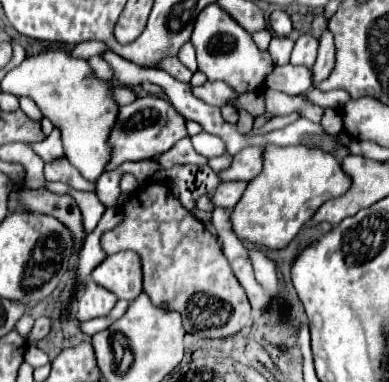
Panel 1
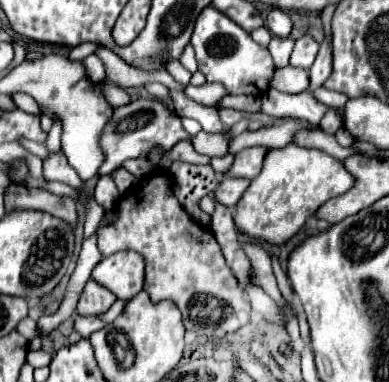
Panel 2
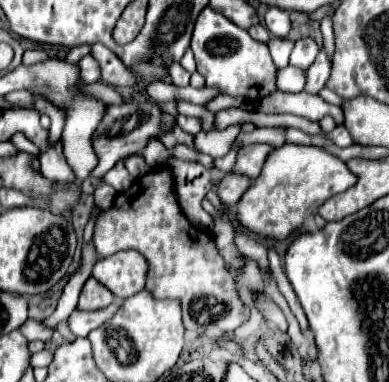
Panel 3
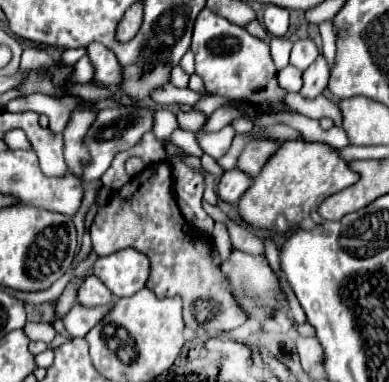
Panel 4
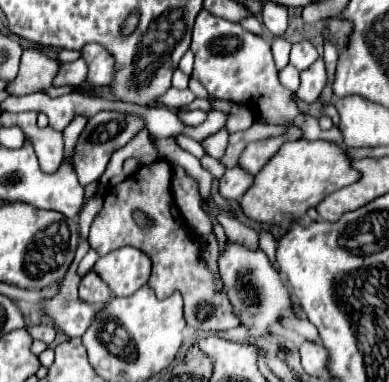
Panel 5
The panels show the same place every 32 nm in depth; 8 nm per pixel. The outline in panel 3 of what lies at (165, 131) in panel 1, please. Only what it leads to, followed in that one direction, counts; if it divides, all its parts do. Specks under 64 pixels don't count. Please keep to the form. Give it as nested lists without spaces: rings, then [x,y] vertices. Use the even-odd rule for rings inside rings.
[[[130,102],[130,104],[122,104],[122,106],[108,106],[104,116],[102,116],[100,126],[96,128],[96,132],[92,136],[92,148],[94,148],[94,154],[98,158],[98,164],[90,172],[90,178],[102,178],[116,164],[116,160],[120,160],[122,156],[136,154],[146,144],[146,140],[150,136],[156,136],[166,148],[174,148],[178,144],[184,144],[184,146],[196,150],[194,136],[184,132],[178,124],[168,134],[160,134],[160,108],[156,104],[150,104],[150,102],[134,104],[134,102]]]

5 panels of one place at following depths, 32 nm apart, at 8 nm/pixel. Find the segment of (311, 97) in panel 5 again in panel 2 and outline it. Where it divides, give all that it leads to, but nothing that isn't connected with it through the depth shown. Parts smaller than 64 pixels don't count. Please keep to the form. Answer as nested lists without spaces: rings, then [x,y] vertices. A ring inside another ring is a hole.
[[[324,40],[322,46],[320,46],[320,52],[318,52],[318,56],[316,56],[314,64],[312,64],[312,68],[308,70],[308,74],[310,74],[308,90],[314,92],[314,90],[322,88],[322,84],[328,80],[330,72],[332,72],[332,52],[330,52],[330,46],[326,44],[326,40]]]

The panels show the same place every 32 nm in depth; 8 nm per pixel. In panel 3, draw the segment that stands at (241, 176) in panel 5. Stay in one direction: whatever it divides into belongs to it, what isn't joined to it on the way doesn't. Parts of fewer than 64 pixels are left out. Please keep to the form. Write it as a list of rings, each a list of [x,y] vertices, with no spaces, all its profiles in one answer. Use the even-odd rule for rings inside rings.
[[[228,172],[228,174],[220,180],[216,192],[218,192],[218,198],[220,198],[224,204],[234,206],[234,204],[242,198],[242,194],[246,192],[248,186],[250,186],[250,178],[246,178],[244,174]]]

